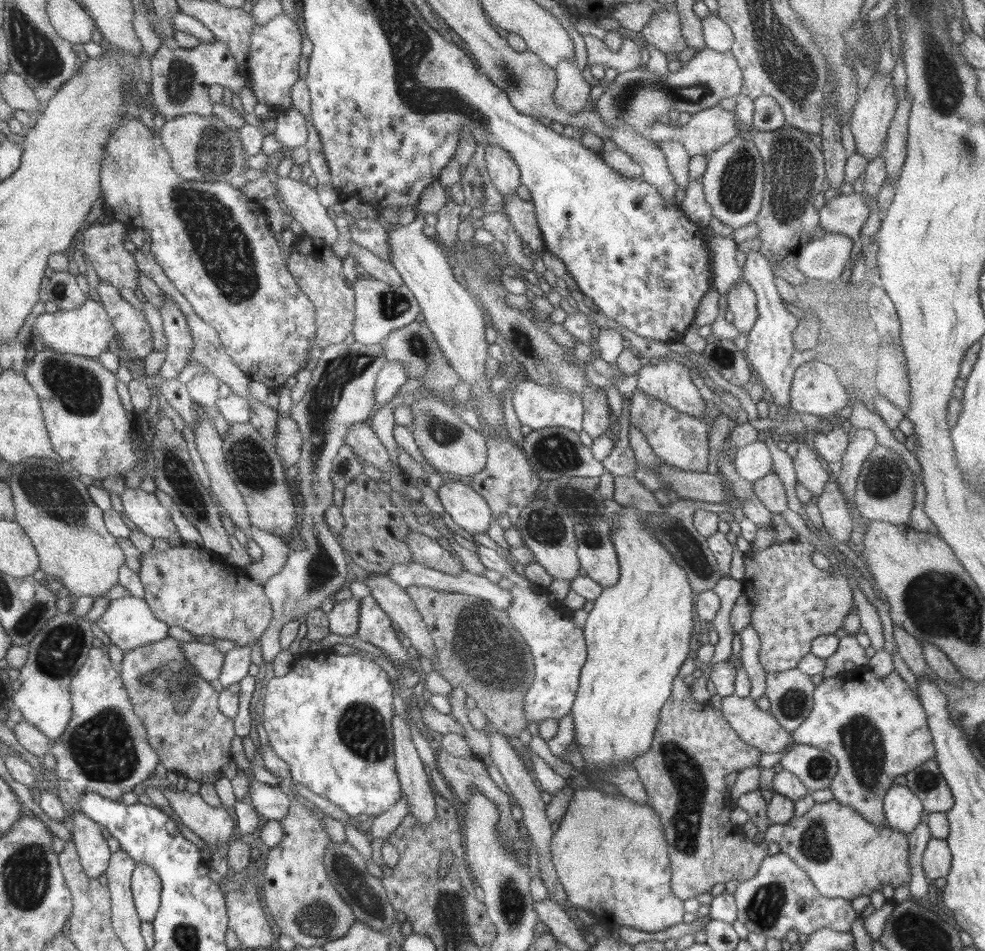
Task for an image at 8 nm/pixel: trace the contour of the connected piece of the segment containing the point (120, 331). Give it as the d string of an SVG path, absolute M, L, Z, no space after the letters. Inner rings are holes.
M100 279L97 292L128 356L133 361L146 358L153 351L152 331L143 311L136 310L107 280Z

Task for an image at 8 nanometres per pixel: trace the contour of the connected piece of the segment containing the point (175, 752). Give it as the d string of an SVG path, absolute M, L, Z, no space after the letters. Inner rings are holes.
M168 636L164 640L123 651L123 660L118 671L128 691L134 713L142 719L148 742L158 755L159 762L162 762L167 770L201 782L202 778L209 774L220 774L217 778L222 776L223 766L233 760L231 742L236 731L233 720L224 716L218 708L219 692L186 660L181 644L179 640Z

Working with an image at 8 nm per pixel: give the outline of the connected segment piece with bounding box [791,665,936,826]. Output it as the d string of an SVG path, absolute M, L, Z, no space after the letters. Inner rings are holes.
M856 665L852 670L844 670L834 677L824 678L818 686L815 686L813 689L813 710L802 724L791 732L791 738L796 743L809 744L814 748L825 750L834 756L839 767L836 776L834 776L829 784L829 788L833 792L835 800L840 804L853 808L874 826L886 825L883 815L883 798L887 790L893 785L892 781L894 778L896 778L896 776L904 776L907 772L914 770L917 766L926 762L926 760L934 759L936 756L933 738L927 723L927 715L921 706L919 698L912 692L910 686L900 677L897 671L893 670L888 676L879 677L872 672L872 669L868 665Z

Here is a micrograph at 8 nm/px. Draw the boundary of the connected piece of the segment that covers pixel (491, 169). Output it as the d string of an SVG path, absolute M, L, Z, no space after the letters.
M484 146L485 161L492 184L502 196L516 193L521 185L521 174L518 165L507 150L497 146Z

